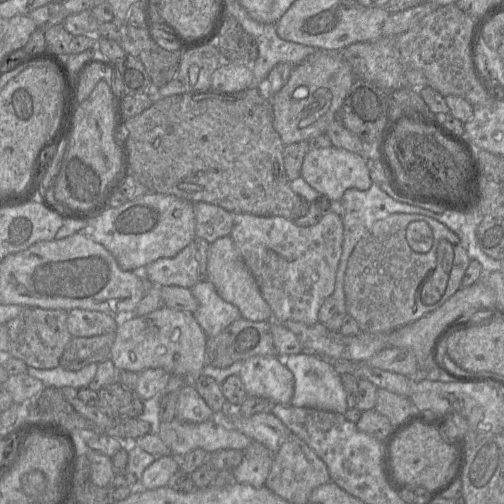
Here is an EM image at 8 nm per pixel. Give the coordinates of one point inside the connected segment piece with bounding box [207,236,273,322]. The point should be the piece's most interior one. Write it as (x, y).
(226, 270)

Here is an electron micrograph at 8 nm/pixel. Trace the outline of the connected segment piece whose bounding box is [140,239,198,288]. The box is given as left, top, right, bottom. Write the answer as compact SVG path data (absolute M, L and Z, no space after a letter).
M197 239L172 258L159 258L140 273L151 285L191 288L198 282Z

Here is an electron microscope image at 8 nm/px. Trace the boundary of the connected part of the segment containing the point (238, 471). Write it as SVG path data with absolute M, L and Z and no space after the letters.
M253 441L243 450L241 463L232 470L235 481L255 488L264 486L270 473L273 455L266 446Z

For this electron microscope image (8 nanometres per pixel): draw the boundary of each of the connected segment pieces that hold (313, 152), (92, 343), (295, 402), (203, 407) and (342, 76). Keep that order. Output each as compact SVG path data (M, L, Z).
M330 146L311 149L302 165L302 178L321 195L339 203L348 189L368 190L373 185L366 159L360 154Z
M115 333L91 337L72 337L66 345L59 365L70 371L77 371L92 363L101 363L110 358Z
M292 354L288 357L280 358L284 359L285 365L293 373L295 378L294 394L291 401L291 404L293 406L337 412L343 415L345 414L345 412L348 410L346 391L343 387L340 373L337 372L333 366L331 366L326 360L324 360L320 356L315 356L311 354Z
M185 384L178 391L176 418L183 422L201 423L216 418L216 415L194 385Z
M317 50L300 64L293 66L286 85L271 96L273 127L285 146L326 133L329 124L337 118L337 112L355 79L352 65L339 51Z

